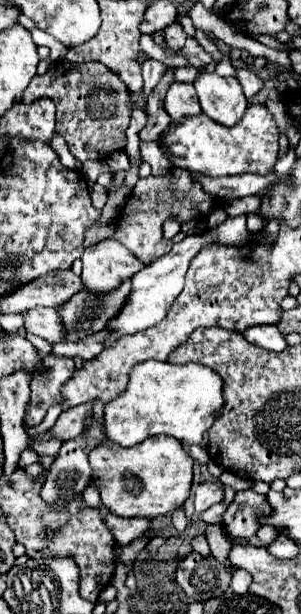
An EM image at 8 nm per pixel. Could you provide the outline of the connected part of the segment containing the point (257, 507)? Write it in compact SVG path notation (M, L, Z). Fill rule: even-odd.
M238 491L232 505L224 513L224 527L232 537L250 539L262 525L262 519L270 515L272 507L266 495L254 491Z

